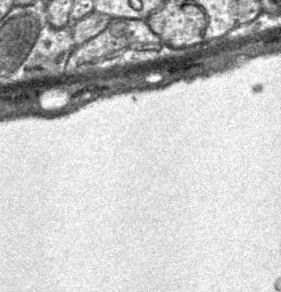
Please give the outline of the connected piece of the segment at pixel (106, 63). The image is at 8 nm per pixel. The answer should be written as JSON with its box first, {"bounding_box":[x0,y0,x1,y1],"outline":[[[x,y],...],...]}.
{"bounding_box":[63,18,190,75],"outline":[[[113,18],[108,26],[97,36],[77,46],[70,54],[63,75],[82,74],[112,66],[156,60],[166,57],[183,56],[190,48],[172,48],[156,35],[146,20]]]}

